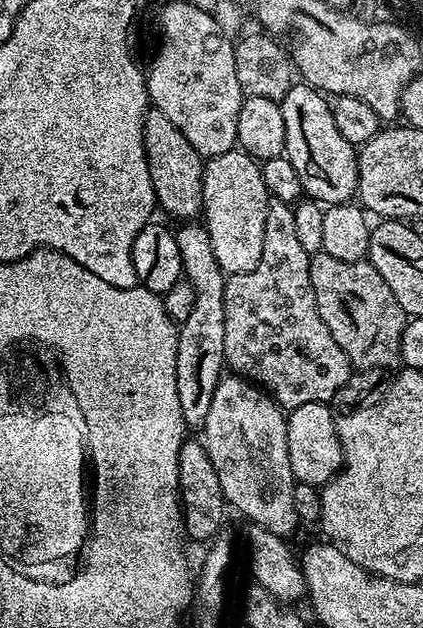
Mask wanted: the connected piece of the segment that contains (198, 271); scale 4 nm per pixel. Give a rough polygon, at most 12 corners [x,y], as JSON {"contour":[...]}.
{"contour":[[205,227],[177,229],[196,294],[176,346],[187,429],[205,429],[224,375],[226,276]]}

